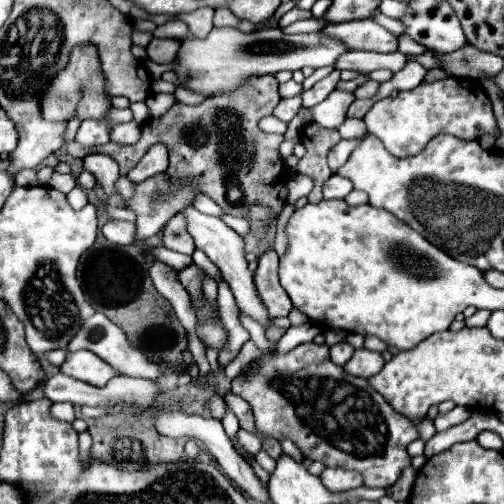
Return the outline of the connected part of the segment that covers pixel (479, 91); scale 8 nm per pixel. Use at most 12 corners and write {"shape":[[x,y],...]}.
{"shape":[[478,80],[424,82],[363,118],[396,158],[500,136]]}

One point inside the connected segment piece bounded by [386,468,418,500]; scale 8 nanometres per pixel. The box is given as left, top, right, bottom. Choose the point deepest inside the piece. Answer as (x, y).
(401, 490)

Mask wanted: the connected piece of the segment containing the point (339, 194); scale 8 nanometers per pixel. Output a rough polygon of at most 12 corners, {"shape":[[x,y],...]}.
{"shape":[[340,174],[324,182],[324,198],[346,198],[352,182]]}

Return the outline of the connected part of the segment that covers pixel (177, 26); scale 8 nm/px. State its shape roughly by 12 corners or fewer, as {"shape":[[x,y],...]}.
{"shape":[[168,20],[158,26],[154,38],[188,36],[188,26],[182,20]]}

